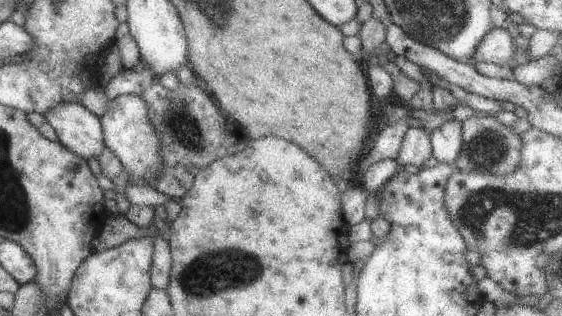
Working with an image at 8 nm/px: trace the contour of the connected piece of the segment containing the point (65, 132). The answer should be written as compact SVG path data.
M57 103L43 116L55 130L58 141L74 155L95 161L106 148L99 119L81 103Z

